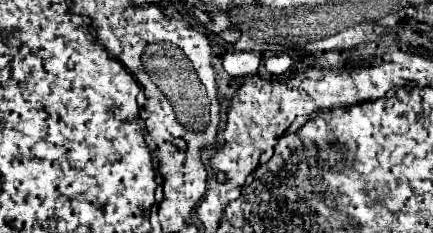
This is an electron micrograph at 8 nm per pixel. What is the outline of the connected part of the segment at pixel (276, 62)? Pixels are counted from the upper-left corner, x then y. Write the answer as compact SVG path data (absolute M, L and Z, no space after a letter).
M278 54L278 56L272 56L268 60L264 60L264 66L270 74L284 74L290 66L292 66L292 58L288 54Z

